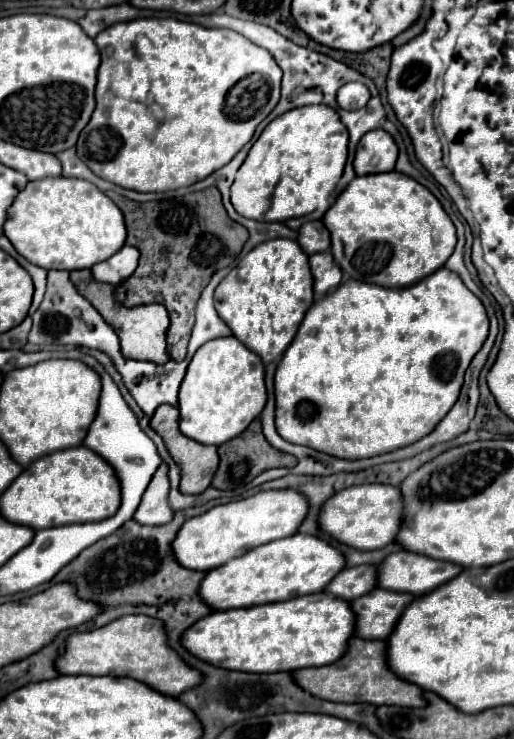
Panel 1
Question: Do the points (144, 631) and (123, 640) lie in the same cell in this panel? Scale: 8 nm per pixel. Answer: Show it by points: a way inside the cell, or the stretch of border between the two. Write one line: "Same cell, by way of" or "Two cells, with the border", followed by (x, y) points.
Same cell, by way of (133, 640)

